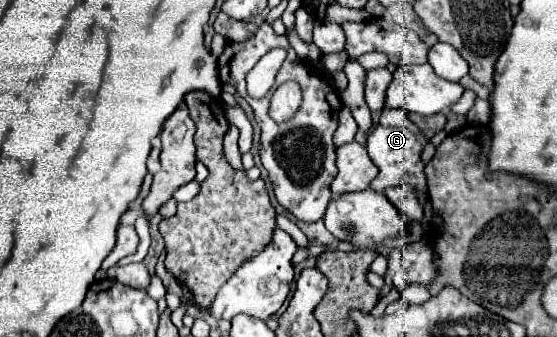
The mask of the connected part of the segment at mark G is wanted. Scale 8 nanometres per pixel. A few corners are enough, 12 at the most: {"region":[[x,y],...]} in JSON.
{"region":[[384,108],[366,144],[370,188],[426,192],[426,138],[406,110]]}

